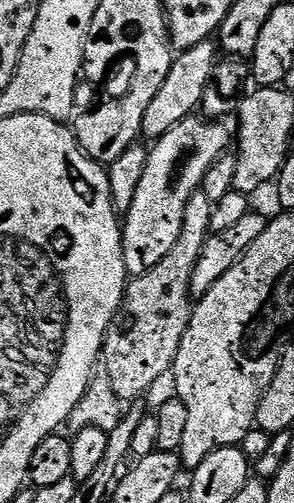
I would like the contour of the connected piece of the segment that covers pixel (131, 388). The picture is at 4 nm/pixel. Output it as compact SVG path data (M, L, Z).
M203 192L190 196L190 204L186 206L186 216L182 222L178 244L174 244L174 248L170 248L170 253L162 260L158 260L154 268L150 268L144 274L135 275L128 283L128 289L124 292L124 303L120 306L120 313L117 314L115 323L108 329L108 335L104 337L102 351L102 366L108 370L114 392L124 404L132 404L129 402L142 397L163 374L167 375L178 356L182 336L192 319L194 268L198 264L198 256L202 256L202 246L206 244L209 234L212 233L213 205L210 196L206 196Z

